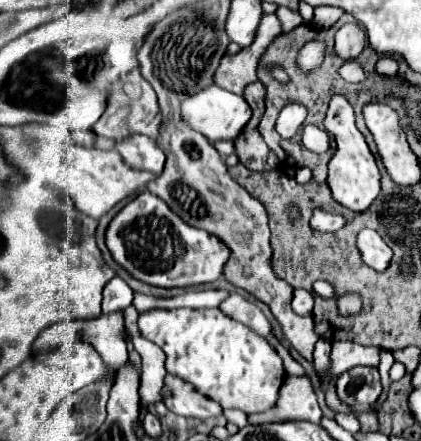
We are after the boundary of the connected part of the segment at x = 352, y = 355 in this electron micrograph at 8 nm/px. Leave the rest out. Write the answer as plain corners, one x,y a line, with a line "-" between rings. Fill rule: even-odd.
335,342
331,352
331,366
327,372
333,378
355,366
377,366
379,352
381,352
379,348
371,346
361,346
353,342

